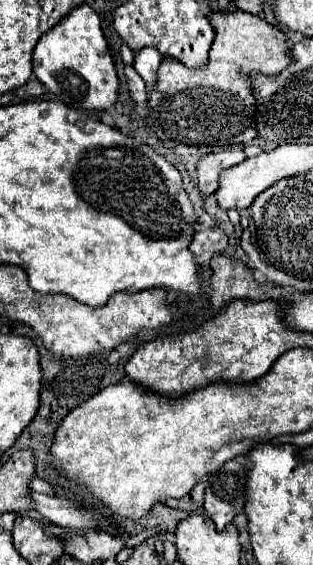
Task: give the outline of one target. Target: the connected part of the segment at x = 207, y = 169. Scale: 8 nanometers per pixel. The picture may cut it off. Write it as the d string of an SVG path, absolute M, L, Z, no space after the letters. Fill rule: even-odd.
M221 151L221 153L211 153L201 157L199 165L197 165L197 177L199 177L199 191L209 197L217 191L219 187L219 175L221 171L239 165L241 161L245 161L245 153L243 151Z

